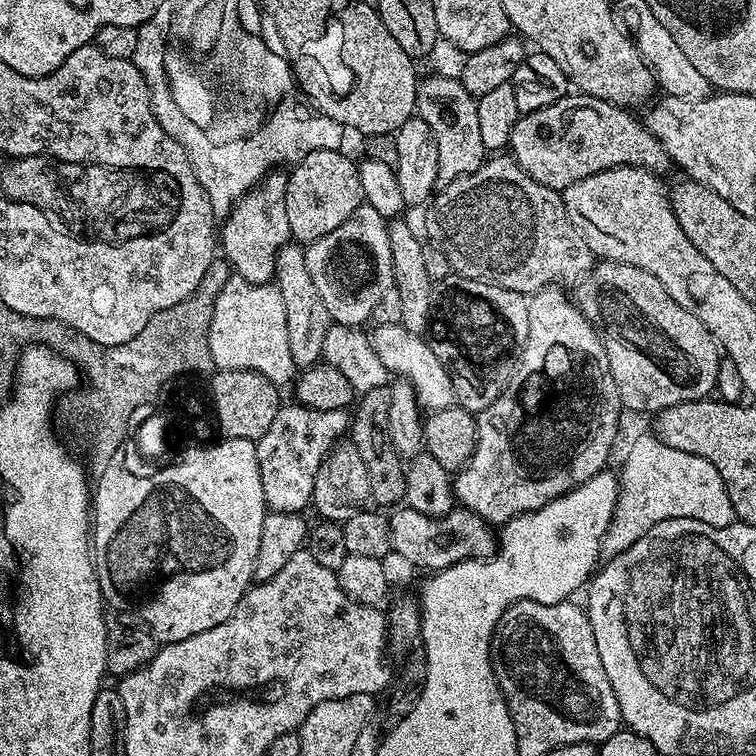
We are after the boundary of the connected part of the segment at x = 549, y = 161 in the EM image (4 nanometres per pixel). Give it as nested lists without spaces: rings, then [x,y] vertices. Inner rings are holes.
[[[570,92],[542,110],[523,113],[511,131],[509,151],[535,181],[563,192],[575,181],[618,165],[632,165],[657,174],[671,167],[665,147],[625,108],[584,93]]]

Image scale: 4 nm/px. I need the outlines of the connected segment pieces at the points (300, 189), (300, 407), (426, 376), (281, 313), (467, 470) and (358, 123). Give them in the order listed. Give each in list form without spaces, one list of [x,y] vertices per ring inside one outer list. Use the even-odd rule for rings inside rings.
[[[323,148],[306,154],[306,158],[291,165],[286,186],[286,218],[290,218],[291,239],[307,246],[322,234],[338,230],[362,202],[358,164],[343,156],[343,151]]]
[[[299,402],[285,403],[274,414],[270,430],[255,441],[256,465],[262,482],[265,505],[273,512],[303,513],[312,503],[314,478],[329,450],[349,431],[348,408],[314,410]]]
[[[379,324],[370,332],[375,353],[389,373],[406,379],[415,390],[416,400],[425,411],[446,409],[453,405],[453,382],[447,365],[433,352],[431,343],[421,336],[411,334],[403,324]]]
[[[233,273],[216,298],[208,334],[210,352],[217,369],[250,369],[277,386],[295,377],[296,367],[286,333],[286,308],[273,283],[250,283]]]
[[[549,286],[540,292],[531,293],[528,302],[530,330],[524,343],[524,349],[520,351],[520,357],[516,359],[516,368],[512,372],[512,377],[508,379],[504,393],[490,407],[482,410],[476,416],[476,445],[472,456],[454,476],[455,503],[459,507],[470,509],[471,512],[478,514],[492,526],[503,526],[513,520],[515,516],[521,516],[523,512],[533,512],[554,502],[554,498],[565,496],[579,484],[585,484],[590,478],[594,478],[609,467],[608,459],[611,458],[612,447],[616,444],[616,427],[620,424],[620,412],[622,413],[618,386],[614,386],[614,378],[610,374],[610,362],[606,358],[603,335],[598,331],[596,325],[589,322],[582,314],[575,299],[569,293],[567,296],[564,292],[567,291],[563,287]]]
[[[371,3],[368,4],[352,4],[339,13],[340,18],[340,40],[338,45],[342,51],[344,62],[348,69],[352,72],[352,89],[344,96],[333,99],[332,105],[326,108],[326,115],[337,120],[339,124],[343,124],[345,129],[361,132],[361,137],[370,135],[386,135],[388,133],[397,132],[402,126],[402,122],[406,122],[416,112],[416,85],[418,83],[418,75],[416,76],[416,68],[413,57],[406,54],[406,50],[402,50],[402,46],[398,46],[398,42],[394,39],[394,34],[390,34],[390,30],[386,30],[386,26],[382,22],[380,13],[376,11]]]

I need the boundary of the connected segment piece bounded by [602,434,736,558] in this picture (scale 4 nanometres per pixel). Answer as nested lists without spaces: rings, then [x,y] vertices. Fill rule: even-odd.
[[[655,434],[640,436],[633,442],[632,449],[624,460],[624,470],[619,471],[618,479],[620,497],[602,545],[605,557],[611,558],[625,552],[630,546],[634,546],[634,542],[638,542],[638,538],[642,538],[642,534],[646,534],[646,530],[650,530],[650,526],[658,526],[658,522],[666,522],[666,518],[690,518],[706,522],[715,528],[730,526],[736,520],[718,470],[714,470],[714,466],[710,466],[706,458],[698,458],[694,454],[686,454],[686,450],[674,450],[674,446],[666,446],[666,442],[662,442]]]

